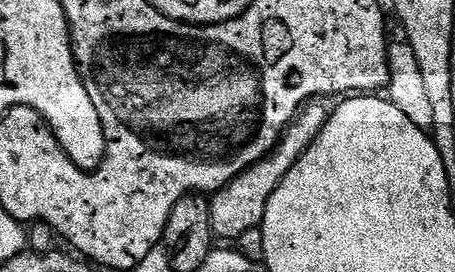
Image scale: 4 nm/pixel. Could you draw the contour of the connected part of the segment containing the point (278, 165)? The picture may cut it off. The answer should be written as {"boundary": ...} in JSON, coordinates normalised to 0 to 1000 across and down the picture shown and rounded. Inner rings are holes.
{"boundary":[[[708,364],[666,382],[664,397],[646,419],[646,438],[637,449],[620,515],[613,518],[609,548],[582,592],[556,607],[547,629],[510,658],[510,673],[501,673],[459,728],[466,849],[473,875],[488,882],[490,871],[492,882],[514,893],[527,864],[536,864],[536,849],[554,849],[574,831],[607,688],[615,688],[624,643],[642,629],[648,599],[673,566],[681,529],[699,507],[703,482],[721,452],[727,412],[727,390]]]}

